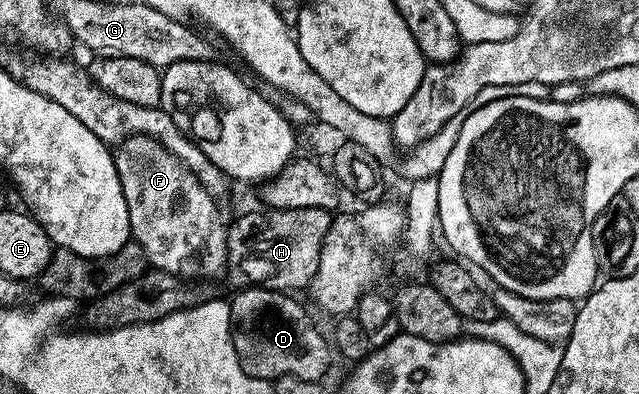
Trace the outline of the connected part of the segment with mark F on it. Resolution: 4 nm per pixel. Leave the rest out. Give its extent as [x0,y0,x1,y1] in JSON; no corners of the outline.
[112,136,227,282]

